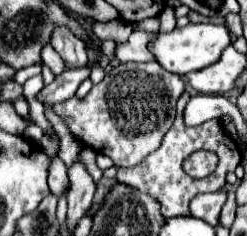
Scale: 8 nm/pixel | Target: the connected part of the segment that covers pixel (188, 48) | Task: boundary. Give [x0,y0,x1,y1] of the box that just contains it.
[150,24,230,74]

